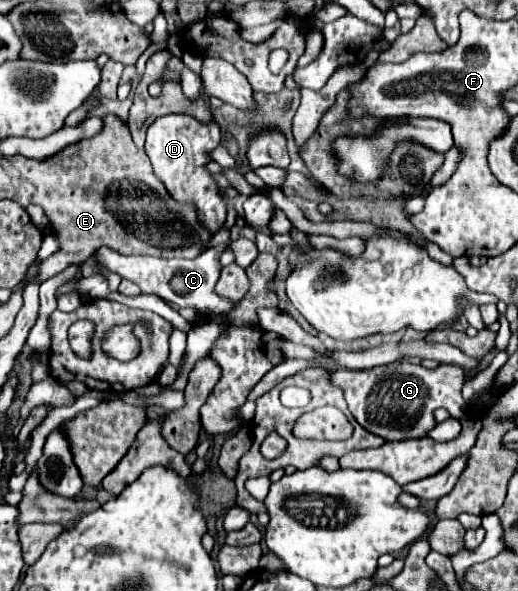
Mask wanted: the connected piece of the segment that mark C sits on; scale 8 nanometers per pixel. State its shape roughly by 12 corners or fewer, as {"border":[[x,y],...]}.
{"border":[[226,244],[192,260],[98,248],[100,268],[180,308],[226,320],[214,294]]}

